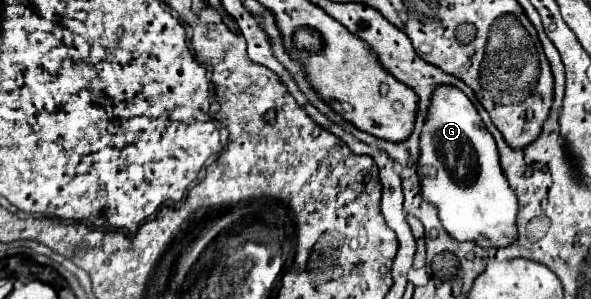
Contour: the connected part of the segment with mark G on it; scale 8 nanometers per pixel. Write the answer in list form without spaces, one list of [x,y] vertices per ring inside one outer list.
[[[440,86],[434,90],[428,120],[422,130],[418,172],[424,200],[436,204],[444,230],[456,242],[504,248],[518,238],[518,196],[502,172],[494,136],[486,130],[468,96],[454,86]]]

